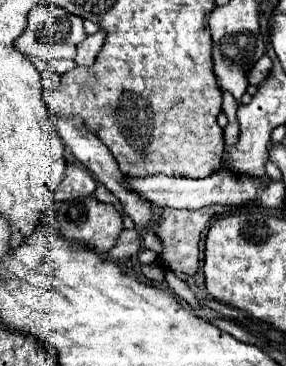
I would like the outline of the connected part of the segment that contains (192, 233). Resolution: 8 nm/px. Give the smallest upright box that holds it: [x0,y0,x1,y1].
[156,206,232,274]

